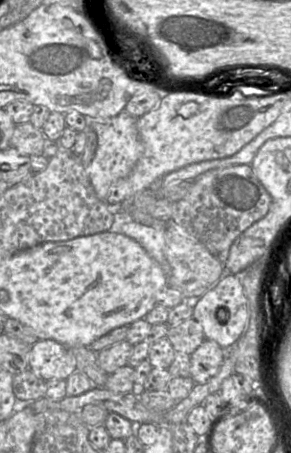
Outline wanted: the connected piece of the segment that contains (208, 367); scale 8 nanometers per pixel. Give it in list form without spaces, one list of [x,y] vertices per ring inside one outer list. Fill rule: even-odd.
[[[205,339],[190,355],[190,377],[196,384],[204,384],[216,375],[226,357],[226,350],[218,343]]]

